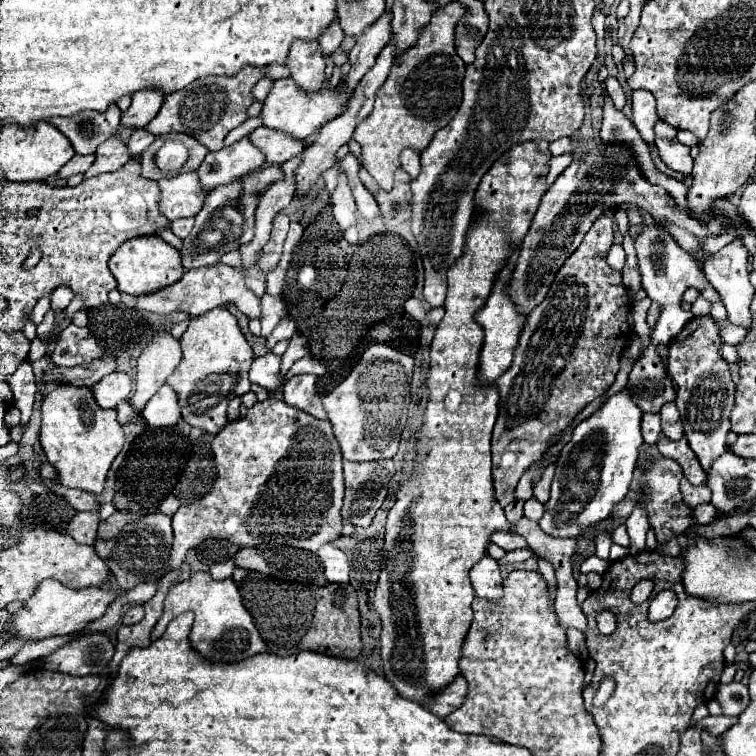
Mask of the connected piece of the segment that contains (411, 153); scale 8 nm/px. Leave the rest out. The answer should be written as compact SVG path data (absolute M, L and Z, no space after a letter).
M405 148L401 152L401 168L409 174L411 178L417 178L421 171L421 156L413 148Z

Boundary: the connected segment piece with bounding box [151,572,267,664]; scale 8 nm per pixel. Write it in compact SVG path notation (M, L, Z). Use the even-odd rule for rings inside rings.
M195 572L189 580L175 584L165 598L165 610L151 632L151 640L157 640L165 632L167 624L183 612L195 614L195 622L191 630L191 644L195 652L209 662L219 662L219 664L241 662L251 656L267 652L267 644L259 636L253 624L253 618L245 610L241 602L241 594L231 578L213 580L209 572Z

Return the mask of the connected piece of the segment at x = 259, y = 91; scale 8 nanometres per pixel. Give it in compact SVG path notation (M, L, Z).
M267 78L260 79L255 84L255 88L253 88L253 98L255 98L257 102L263 102L263 100L265 100L265 96L267 96L267 92L269 92L269 88L271 88L273 84L273 80Z

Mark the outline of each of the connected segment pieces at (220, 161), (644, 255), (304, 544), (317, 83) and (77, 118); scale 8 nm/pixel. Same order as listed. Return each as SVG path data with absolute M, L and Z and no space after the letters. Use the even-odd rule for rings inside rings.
M245 136L229 148L209 152L195 172L199 174L201 186L205 190L213 190L217 186L245 178L253 170L259 170L263 162L263 154L257 148L253 148Z
M659 222L643 224L641 232L633 238L633 246L635 246L635 252L637 252L637 266L639 266L639 274L641 274L641 286L647 292L647 296L655 304L659 304L659 308L661 308L659 318L655 322L655 328L653 328L653 332L649 336L651 344L655 344L655 346L669 344L679 334L679 330L693 318L691 312L685 312L681 308L681 298L683 298L685 290L691 288L691 286L702 290L704 297L711 302L711 314L713 314L713 318L717 318L725 326L725 330L723 330L723 342L737 346L737 344L741 344L741 340L745 340L747 330L743 330L743 326L735 326L735 324L729 322L727 312L723 308L723 300L719 300L717 291L705 280L705 274L699 268L699 260L697 260L695 252L683 250L663 224L659 224Z
M279 398L253 404L247 414L239 420L229 422L211 442L217 480L213 488L193 504L181 504L173 516L175 540L171 546L171 570L179 568L187 552L205 540L227 540L237 546L259 546L259 544L287 544L317 552L323 544L331 544L341 538L343 518L343 456L333 436L331 422L319 420L311 414L285 404Z
M297 40L291 46L287 68L297 88L303 92L317 92L325 82L325 60L317 42Z
M111 104L105 112L79 112L69 118L51 118L55 124L73 144L75 154L93 154L95 148L117 134L121 120L121 110Z

